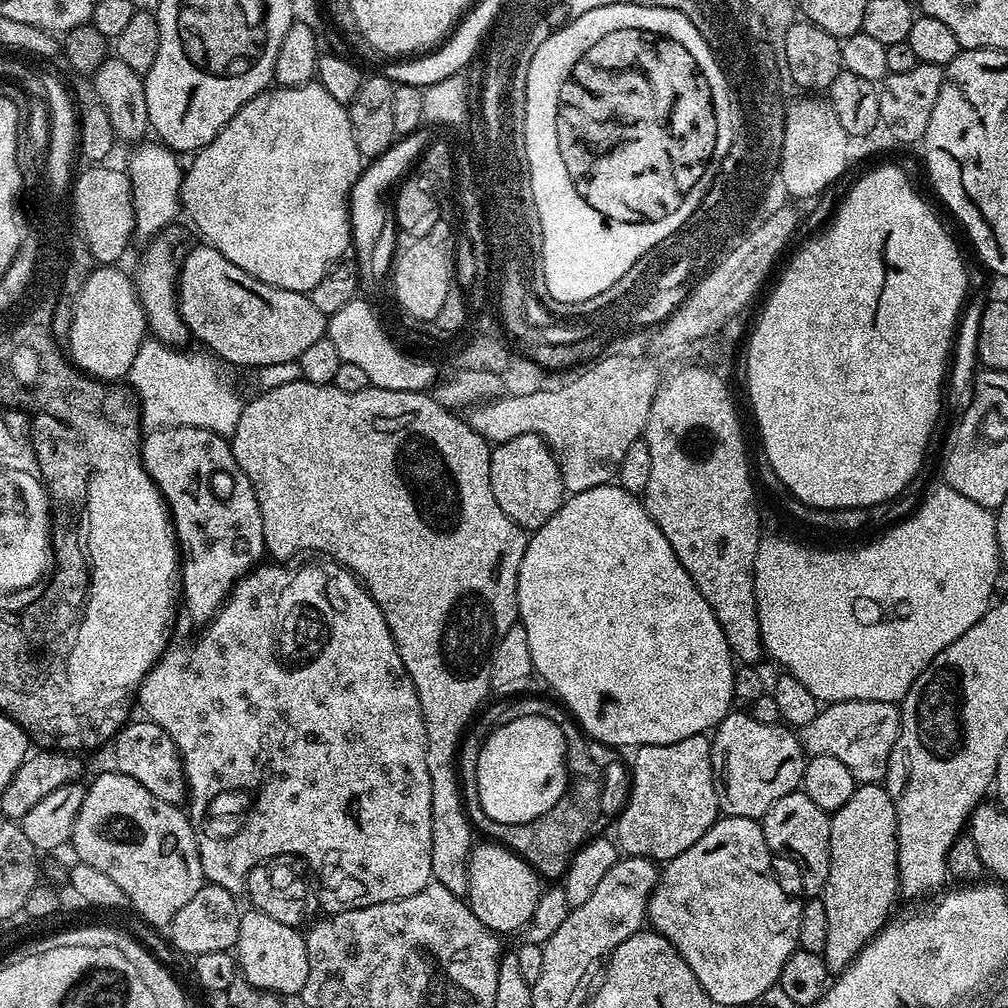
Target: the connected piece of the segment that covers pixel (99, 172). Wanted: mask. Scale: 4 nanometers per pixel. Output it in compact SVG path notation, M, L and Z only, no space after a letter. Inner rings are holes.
M88 166L84 173L75 177L70 189L70 209L80 212L81 221L87 231L86 246L93 261L100 266L112 266L124 256L128 243L134 237L134 202L132 201L132 183L127 171L108 166Z

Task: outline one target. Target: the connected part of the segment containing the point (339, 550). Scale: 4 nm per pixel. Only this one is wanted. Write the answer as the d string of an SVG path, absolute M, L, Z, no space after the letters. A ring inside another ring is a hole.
M306 379L286 382L286 386L274 386L259 393L245 403L238 418L238 426L233 430L230 443L238 466L250 478L258 498L258 510L262 510L262 534L267 555L276 562L288 562L291 556L299 552L321 552L324 558L331 558L342 568L348 569L359 578L364 589L374 598L390 626L394 646L402 658L402 666L410 674L416 687L418 702L422 706L422 718L426 726L426 770L430 770L432 787L432 837L430 838L430 866L432 879L446 886L450 894L464 898L468 894L468 857L474 847L474 829L468 819L464 796L461 792L458 771L458 753L460 745L473 723L474 717L481 711L482 705L489 699L492 687L492 651L498 646L502 634L510 626L518 623L516 610L516 591L518 590L518 570L522 566L522 554L526 554L529 533L517 526L498 506L494 490L490 486L490 462L492 448L468 425L463 415L453 409L444 408L427 391L395 392L381 388L368 387L358 390L358 394L346 394L331 384L315 384Z

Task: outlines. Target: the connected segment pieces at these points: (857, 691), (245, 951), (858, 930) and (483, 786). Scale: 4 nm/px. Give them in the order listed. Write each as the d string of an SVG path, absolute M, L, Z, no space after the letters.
M937 482L932 492L924 496L924 501L915 505L915 511L899 522L893 523L887 530L881 531L877 540L864 544L860 549L840 548L837 552L827 552L824 548L807 548L804 544L795 544L792 540L783 540L783 535L765 535L758 546L758 554L754 558L754 578L752 589L756 595L758 606L758 622L760 637L764 643L765 653L773 656L781 664L783 671L789 676L798 678L814 698L824 704L837 704L847 700L869 700L870 702L890 702L896 704L904 699L910 690L914 678L926 670L926 666L950 642L962 638L978 618L988 613L992 591L996 588L996 575L1002 572L1000 555L996 545L996 518L993 509L978 506L978 502L970 502L963 494L958 494L950 485Z
M248 910L241 915L234 955L239 975L262 990L275 992L281 998L296 998L299 997L302 986L306 986L310 962L304 937L297 929L286 926L286 922L270 918L270 914Z
M879 783L860 784L854 794L830 819L830 874L822 899L826 906L826 946L823 950L824 961L829 973L839 974L854 962L854 958L893 915L892 903L898 900L900 879L898 878L898 842L896 841L896 811L888 789Z
M543 714L532 715L536 716L513 715L496 725L480 746L476 763L478 798L482 810L486 810L488 817L499 824L525 824L539 820L570 788L562 730Z

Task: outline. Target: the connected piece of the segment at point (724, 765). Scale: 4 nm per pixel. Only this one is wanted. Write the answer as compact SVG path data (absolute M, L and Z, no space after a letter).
M729 711L711 737L714 790L724 816L760 820L778 798L803 785L806 753L799 735L783 723L758 722L747 711L736 711Z

